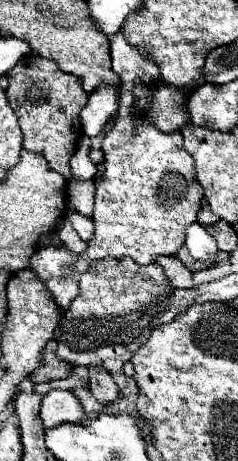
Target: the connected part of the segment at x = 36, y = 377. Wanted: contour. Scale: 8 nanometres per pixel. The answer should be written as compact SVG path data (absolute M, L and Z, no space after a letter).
M49 341L45 345L43 355L41 355L41 365L31 375L27 375L27 379L33 385L47 383L47 381L53 381L53 379L61 379L61 377L65 377L65 375L71 373L71 365L65 365L63 361L57 361L55 349L57 349L55 341Z

